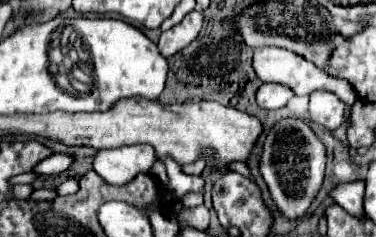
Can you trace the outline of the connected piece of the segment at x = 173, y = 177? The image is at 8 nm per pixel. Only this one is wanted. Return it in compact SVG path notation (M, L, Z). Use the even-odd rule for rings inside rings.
M166 157L164 159L164 165L166 165L166 171L168 171L168 187L172 193L176 193L178 197L184 197L188 193L204 193L204 177L202 175L186 175L182 173L180 165Z

